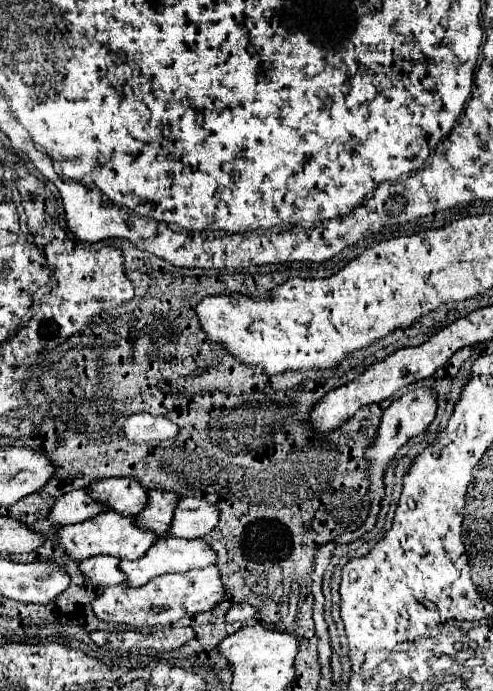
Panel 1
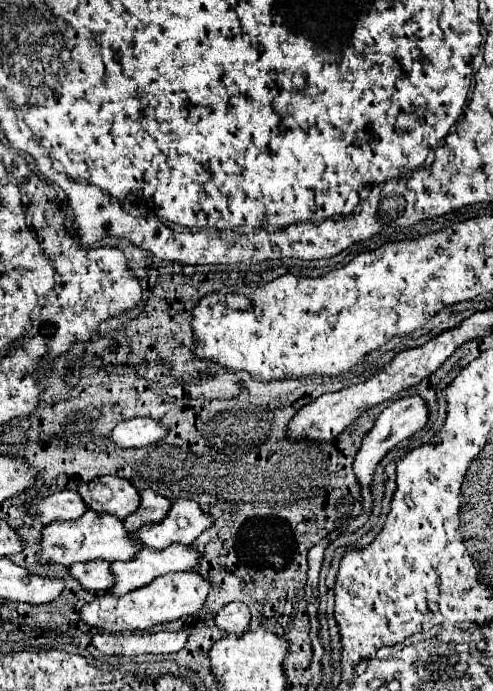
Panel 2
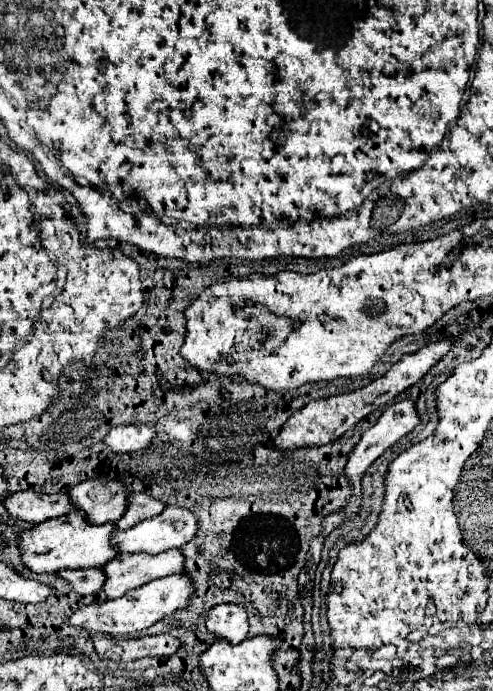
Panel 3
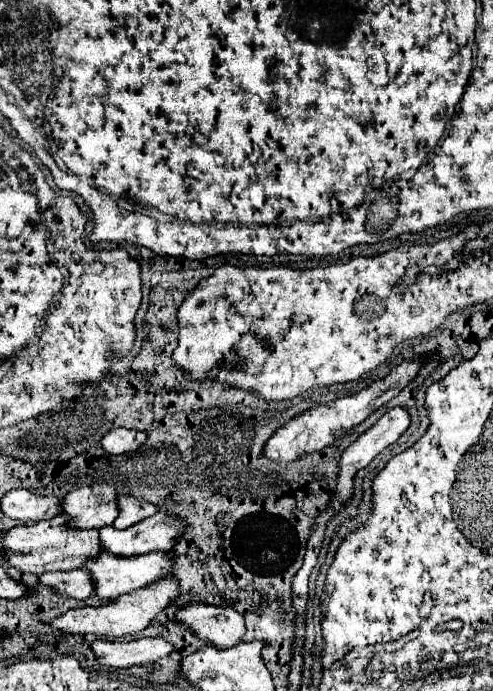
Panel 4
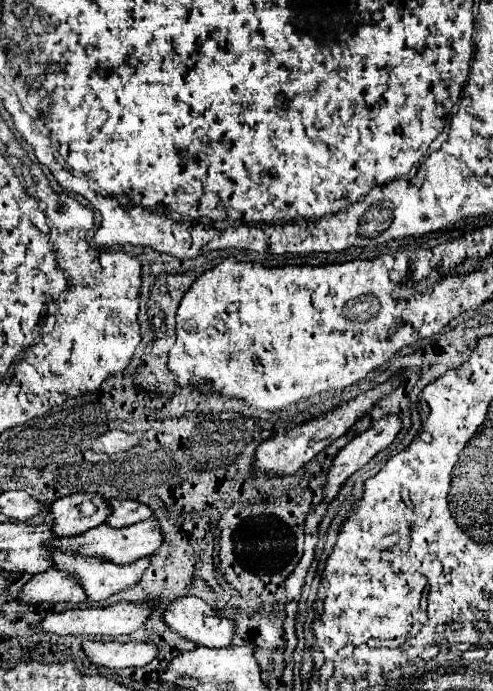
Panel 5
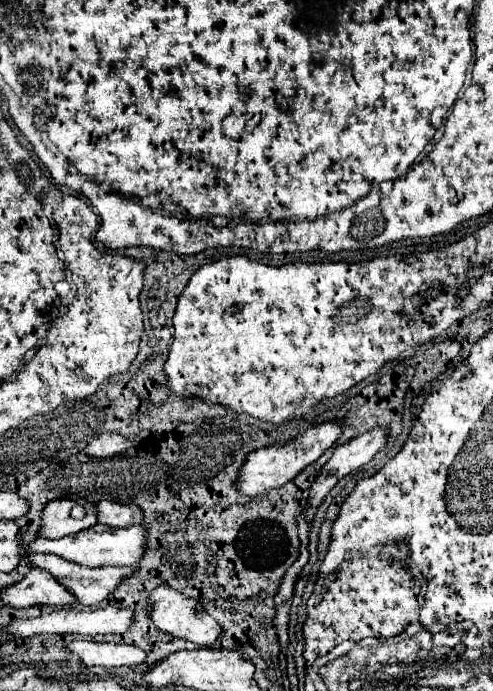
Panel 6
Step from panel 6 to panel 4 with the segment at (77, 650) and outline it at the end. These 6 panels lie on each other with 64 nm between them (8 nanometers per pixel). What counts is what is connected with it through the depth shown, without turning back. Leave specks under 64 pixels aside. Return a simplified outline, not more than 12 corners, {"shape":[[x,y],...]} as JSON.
{"shape":[[164,638],[94,640],[100,664],[148,666],[174,650]]}

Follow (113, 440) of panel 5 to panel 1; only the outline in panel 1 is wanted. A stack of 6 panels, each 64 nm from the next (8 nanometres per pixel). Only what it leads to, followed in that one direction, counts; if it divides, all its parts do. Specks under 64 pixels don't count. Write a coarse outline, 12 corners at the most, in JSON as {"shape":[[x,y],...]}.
{"shape":[[152,414],[128,416],[122,434],[128,442],[174,438],[176,424]]}

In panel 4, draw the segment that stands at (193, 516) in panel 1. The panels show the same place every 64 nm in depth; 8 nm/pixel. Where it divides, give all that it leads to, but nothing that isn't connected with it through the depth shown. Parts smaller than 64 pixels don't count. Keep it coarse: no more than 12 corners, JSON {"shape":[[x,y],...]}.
{"shape":[[156,512],[130,528],[98,530],[118,558],[168,552],[182,522]]}

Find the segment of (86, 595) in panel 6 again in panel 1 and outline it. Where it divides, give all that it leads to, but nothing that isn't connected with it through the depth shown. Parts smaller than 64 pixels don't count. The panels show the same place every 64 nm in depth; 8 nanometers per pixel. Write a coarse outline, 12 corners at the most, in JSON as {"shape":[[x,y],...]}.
{"shape":[[202,540],[154,542],[136,562],[120,560],[126,584],[138,588],[164,572],[216,562]]}

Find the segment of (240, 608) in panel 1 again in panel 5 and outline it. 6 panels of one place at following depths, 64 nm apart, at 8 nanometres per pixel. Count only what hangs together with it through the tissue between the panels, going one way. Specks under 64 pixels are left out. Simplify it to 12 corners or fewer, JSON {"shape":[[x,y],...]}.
{"shape":[[196,596],[170,602],[162,622],[208,648],[230,646],[232,622]]}

